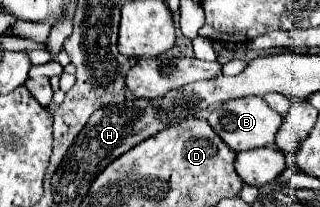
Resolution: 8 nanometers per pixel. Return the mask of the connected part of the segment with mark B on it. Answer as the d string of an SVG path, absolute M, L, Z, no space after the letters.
M246 96L240 100L228 100L228 102L212 108L210 116L208 116L208 124L224 140L224 144L228 144L228 148L232 148L234 152L240 152L240 150L252 150L252 148L272 144L276 138L276 132L282 126L282 116L278 112L274 112L264 102L264 98L260 98L260 96L248 98Z

